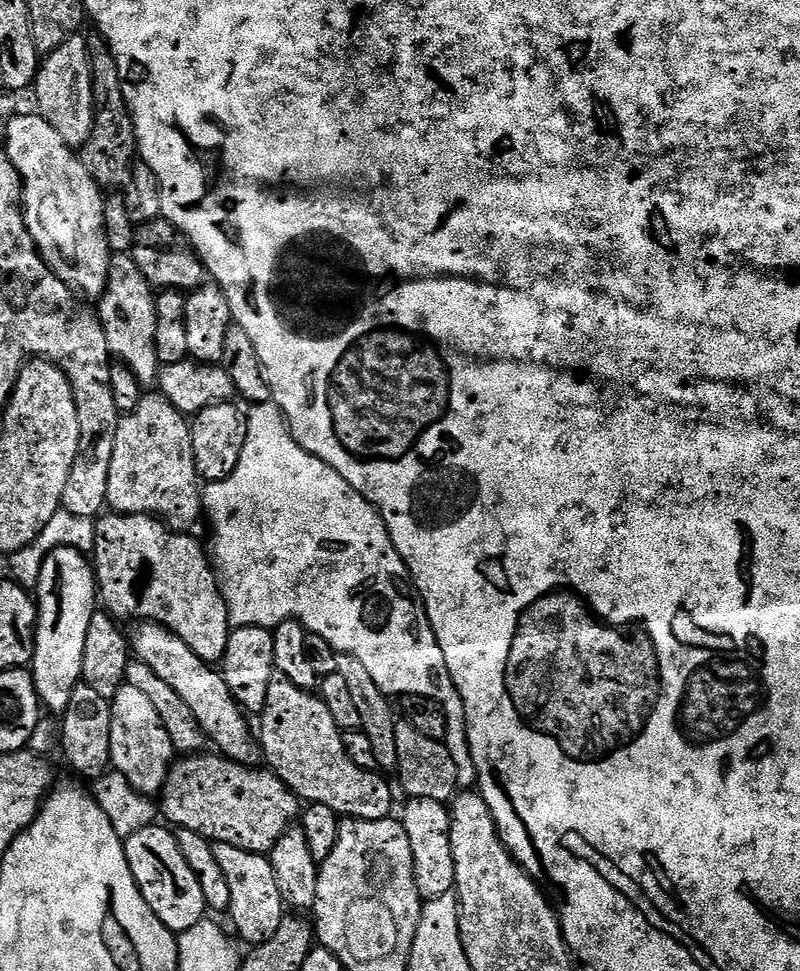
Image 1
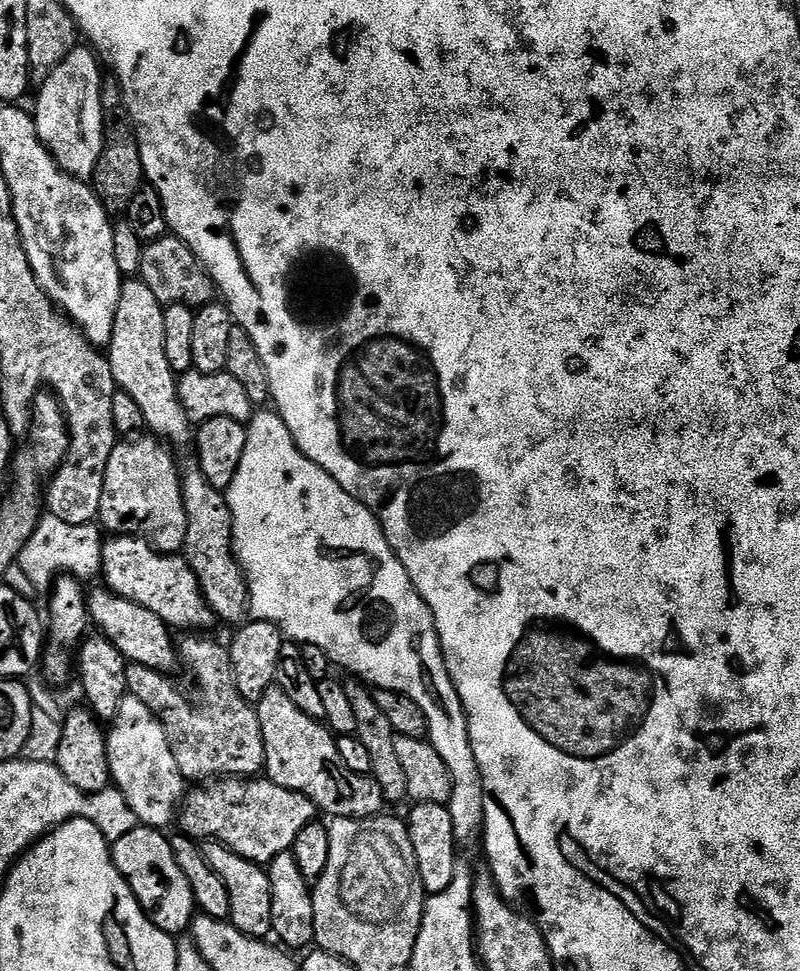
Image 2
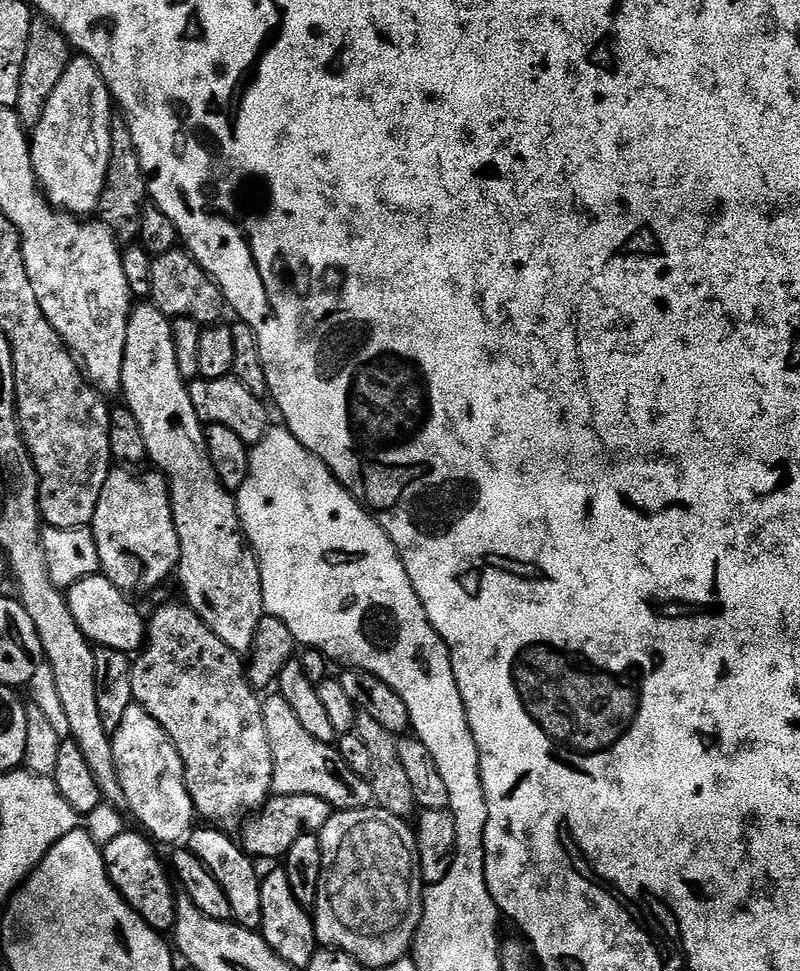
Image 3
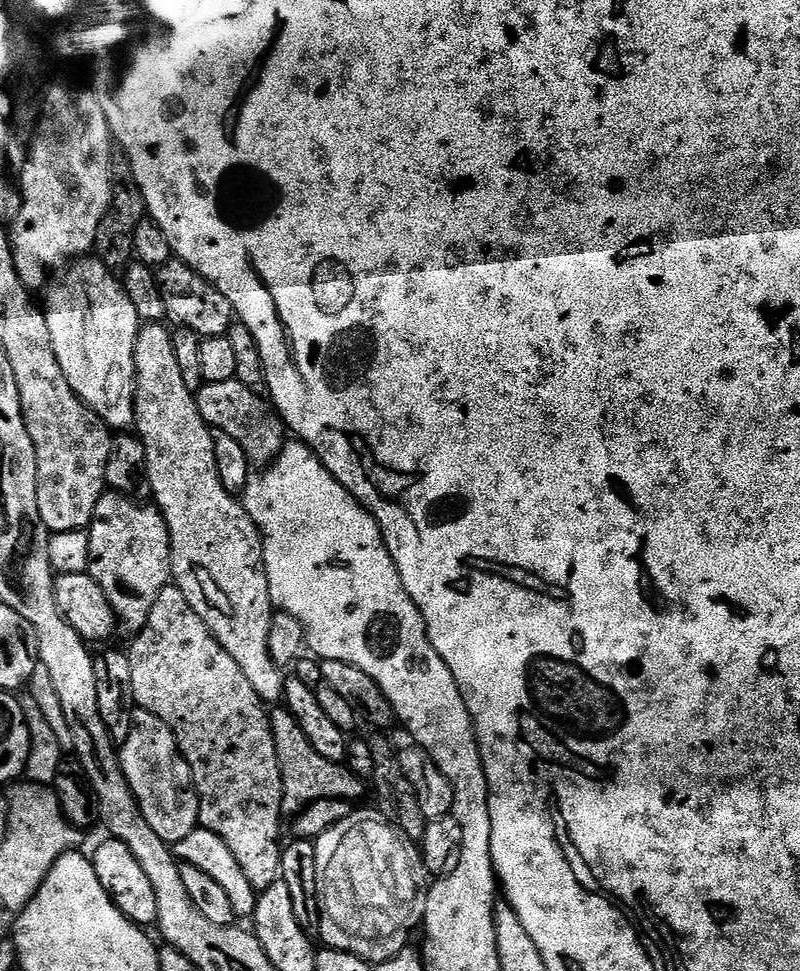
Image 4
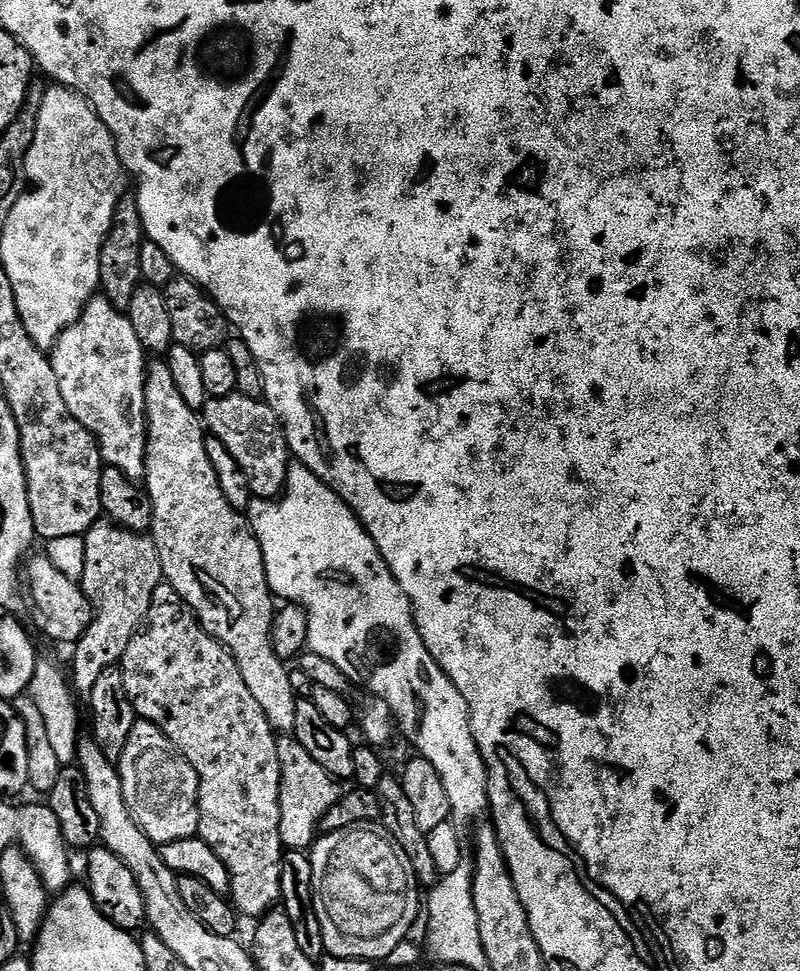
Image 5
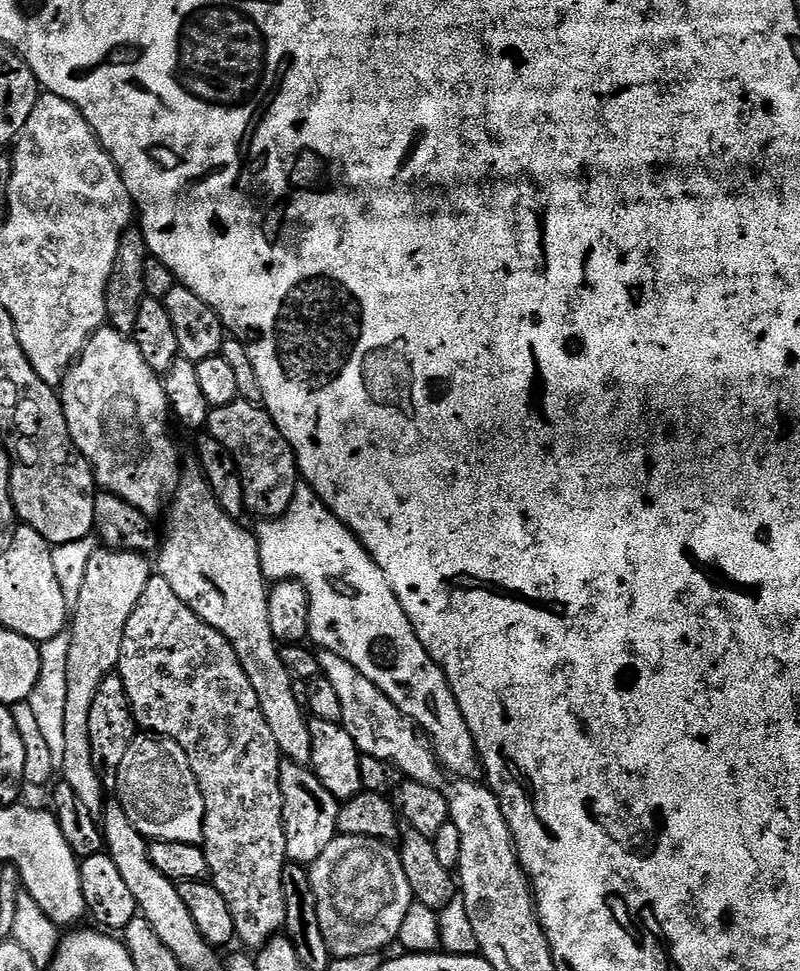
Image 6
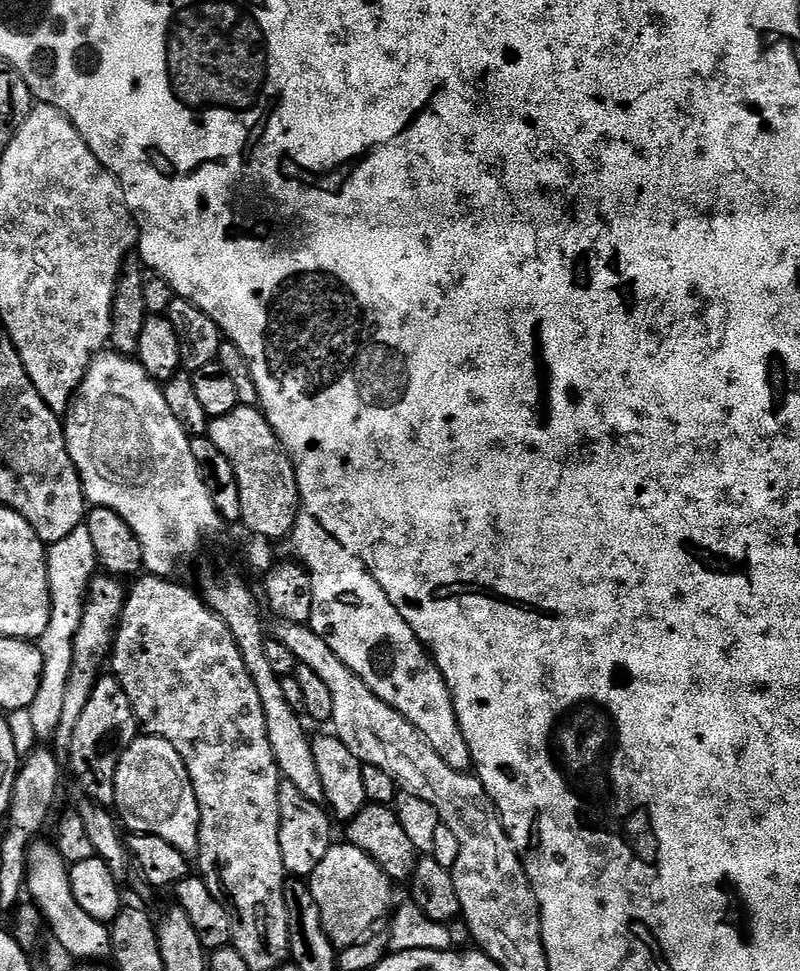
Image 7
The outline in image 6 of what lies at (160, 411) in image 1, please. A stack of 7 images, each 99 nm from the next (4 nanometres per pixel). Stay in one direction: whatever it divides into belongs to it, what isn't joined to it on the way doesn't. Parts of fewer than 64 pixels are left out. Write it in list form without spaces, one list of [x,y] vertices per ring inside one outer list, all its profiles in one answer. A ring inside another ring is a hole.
[[[97,547],[90,554],[90,563],[86,565],[86,582],[82,582],[82,590],[74,600],[74,611],[70,616],[70,631],[67,633],[68,653],[66,654],[66,702],[62,714],[62,762],[58,765],[59,775],[63,783],[78,794],[78,802],[96,814],[106,803],[104,796],[105,781],[92,764],[90,750],[90,706],[94,703],[94,694],[98,694],[98,686],[108,676],[117,671],[122,642],[126,634],[126,622],[130,622],[130,614],[134,614],[134,606],[138,606],[138,598],[142,590],[146,590],[146,582],[154,575],[154,568],[148,565],[149,557],[138,552],[125,552],[119,548]]]

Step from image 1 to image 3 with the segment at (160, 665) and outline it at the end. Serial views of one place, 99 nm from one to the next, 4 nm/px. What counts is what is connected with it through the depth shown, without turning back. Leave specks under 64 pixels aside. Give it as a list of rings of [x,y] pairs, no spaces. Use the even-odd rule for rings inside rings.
[[[102,574],[82,578],[82,582],[74,582],[66,590],[66,599],[70,606],[70,614],[74,614],[74,622],[78,622],[78,630],[93,645],[136,654],[146,644],[146,620],[131,604],[129,597],[110,578]]]

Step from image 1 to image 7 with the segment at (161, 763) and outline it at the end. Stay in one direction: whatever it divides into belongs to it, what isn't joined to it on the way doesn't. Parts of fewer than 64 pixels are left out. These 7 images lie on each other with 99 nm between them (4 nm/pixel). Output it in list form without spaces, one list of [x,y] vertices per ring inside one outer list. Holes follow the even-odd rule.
[[[147,734],[137,735],[133,744],[122,754],[116,775],[115,815],[129,833],[157,836],[174,846],[183,856],[192,858],[200,851],[200,807],[190,774],[174,746],[166,738]]]

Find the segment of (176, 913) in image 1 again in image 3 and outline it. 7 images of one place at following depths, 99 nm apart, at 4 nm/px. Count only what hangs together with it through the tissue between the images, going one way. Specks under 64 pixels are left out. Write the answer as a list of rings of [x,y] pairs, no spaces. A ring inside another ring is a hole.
[[[125,830],[115,836],[109,844],[103,845],[104,865],[112,885],[120,892],[120,897],[137,912],[155,932],[168,934],[175,926],[177,889],[169,869],[160,861],[156,853],[157,845],[147,835],[139,831]]]

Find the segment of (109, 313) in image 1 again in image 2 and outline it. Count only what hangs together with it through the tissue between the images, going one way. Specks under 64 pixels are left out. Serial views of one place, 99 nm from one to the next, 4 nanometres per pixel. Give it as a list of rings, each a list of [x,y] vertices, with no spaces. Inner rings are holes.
[[[125,279],[118,298],[118,310],[114,314],[114,334],[106,345],[106,355],[117,389],[130,394],[130,398],[138,402],[147,431],[172,446],[191,445],[194,425],[186,410],[182,410],[182,402],[178,398],[177,373],[172,371],[170,362],[166,362],[166,333],[162,323],[164,309],[165,305],[154,298],[150,286],[146,286],[143,280]]]

